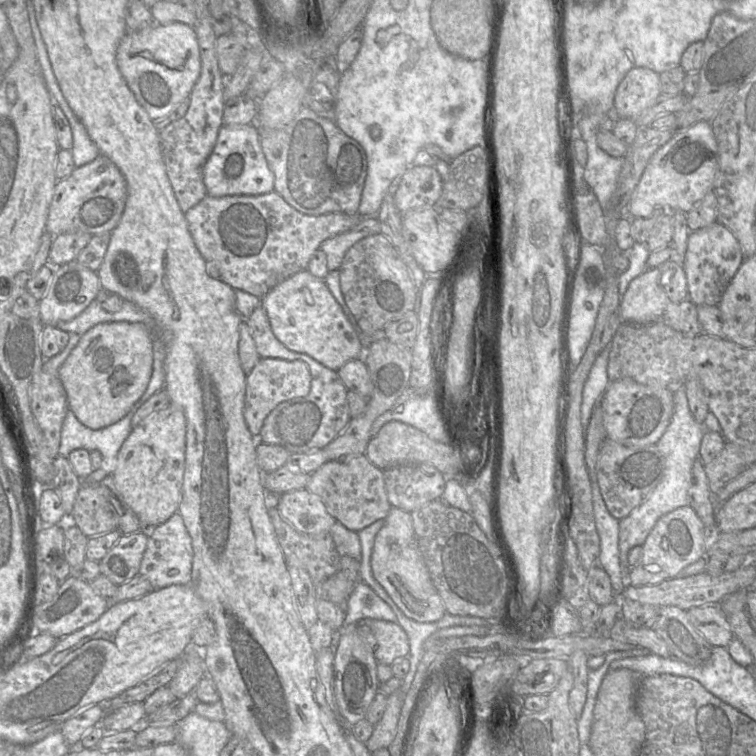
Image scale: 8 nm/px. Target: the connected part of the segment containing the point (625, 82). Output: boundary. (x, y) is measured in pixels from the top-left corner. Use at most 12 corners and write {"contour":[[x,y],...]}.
{"contour":[[634,67],[614,96],[617,118],[630,119],[662,93],[657,72]]}

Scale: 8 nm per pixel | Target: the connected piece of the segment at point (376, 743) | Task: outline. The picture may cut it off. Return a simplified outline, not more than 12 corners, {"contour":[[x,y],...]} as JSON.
{"contour":[[399,690],[388,696],[383,717],[366,742],[371,753],[394,740],[402,704]]}

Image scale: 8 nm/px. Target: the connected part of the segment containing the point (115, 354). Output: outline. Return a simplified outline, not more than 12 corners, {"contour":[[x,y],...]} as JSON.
{"contour":[[142,323],[89,329],[58,370],[69,409],[99,430],[152,374]]}

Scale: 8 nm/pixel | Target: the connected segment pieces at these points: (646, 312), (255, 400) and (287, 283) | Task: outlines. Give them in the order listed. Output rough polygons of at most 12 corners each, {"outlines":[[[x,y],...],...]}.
{"outlines":[[[646,267],[621,297],[620,319],[651,324],[669,303],[659,268]],[[260,358],[246,376],[244,419],[259,436],[280,403],[308,395],[306,363]],[[308,270],[260,299],[274,336],[336,372],[365,348]]]}

